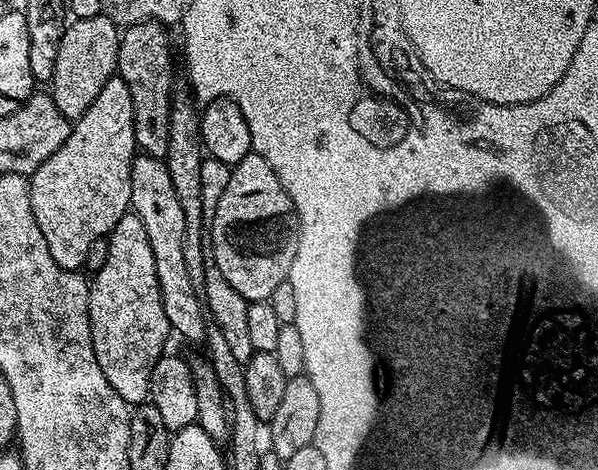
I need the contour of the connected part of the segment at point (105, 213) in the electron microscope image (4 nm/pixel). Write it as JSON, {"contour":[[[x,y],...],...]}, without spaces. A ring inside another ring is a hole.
{"contour":[[[117,74],[102,86],[90,110],[74,121],[70,138],[30,177],[30,206],[58,266],[83,269],[86,254],[90,254],[90,242],[107,236],[129,211],[130,170],[137,154],[134,102],[130,102],[126,82]]]}

